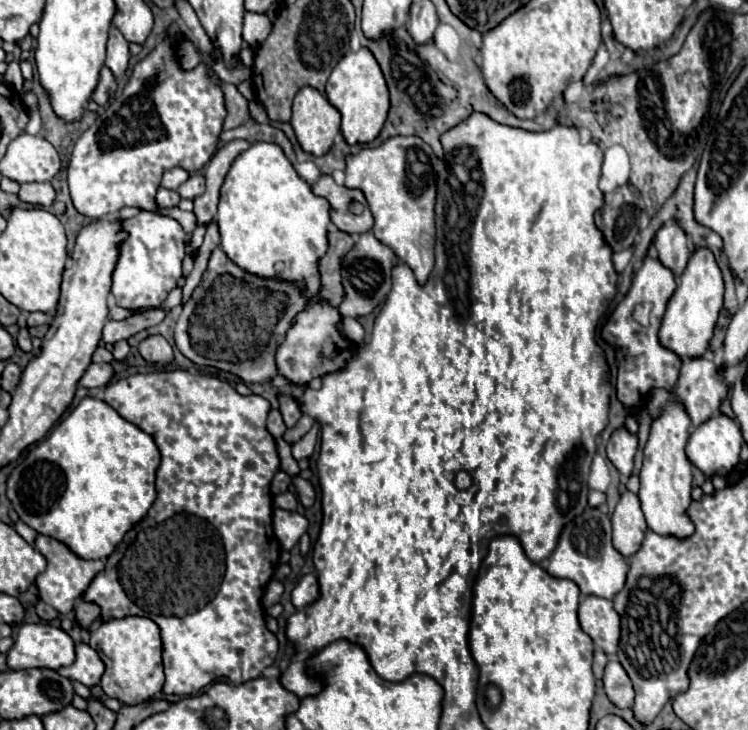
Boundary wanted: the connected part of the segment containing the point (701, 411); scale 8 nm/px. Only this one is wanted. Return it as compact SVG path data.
M691 357L681 367L675 397L683 403L695 427L695 423L703 423L703 419L719 413L727 391L721 367L717 367L709 357Z

